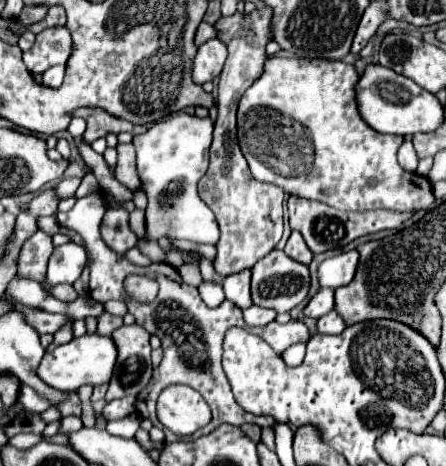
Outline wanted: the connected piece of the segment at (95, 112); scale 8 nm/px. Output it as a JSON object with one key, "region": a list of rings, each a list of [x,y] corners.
{"region":[[[78,108],[74,112],[74,116],[80,116],[86,120],[86,132],[84,132],[84,140],[88,144],[92,144],[94,140],[106,136],[106,134],[120,134],[120,132],[130,132],[134,136],[142,134],[148,130],[148,126],[136,126],[132,122],[126,122],[122,118],[114,118],[108,112],[100,110],[100,108]]]}

